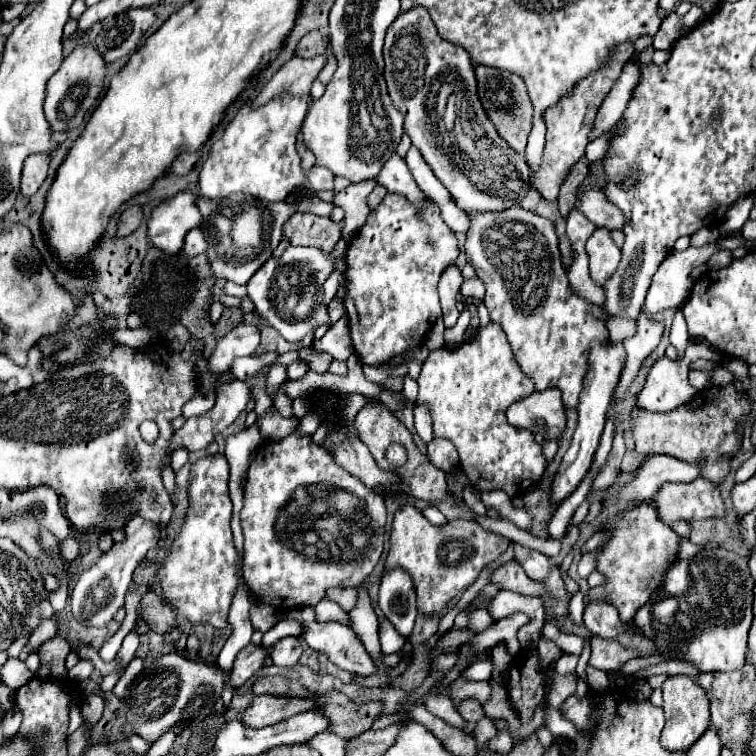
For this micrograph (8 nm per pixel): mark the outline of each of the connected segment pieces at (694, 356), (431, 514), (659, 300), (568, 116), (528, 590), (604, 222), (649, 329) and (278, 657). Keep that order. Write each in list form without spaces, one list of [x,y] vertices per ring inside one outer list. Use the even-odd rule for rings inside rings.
[[[690,340],[688,350],[686,350],[686,356],[680,362],[672,362],[668,358],[660,358],[652,366],[646,384],[644,384],[642,392],[638,394],[638,406],[640,408],[646,408],[650,412],[672,412],[672,410],[676,410],[680,406],[690,404],[690,400],[696,398],[696,390],[688,384],[688,370],[690,370],[690,362],[692,360],[698,360],[698,358],[708,358],[708,360],[716,364],[720,362],[720,356],[706,342],[700,342],[700,340]]]
[[[428,506],[422,512],[426,519],[436,526],[443,526],[447,523],[447,519],[436,506]]]
[[[714,240],[702,248],[690,246],[684,252],[676,252],[676,250],[670,252],[666,260],[660,264],[658,272],[654,274],[650,290],[646,294],[644,306],[648,308],[648,312],[656,314],[666,308],[680,308],[692,290],[688,288],[690,272],[696,266],[706,264],[710,256],[716,254],[718,250],[720,244],[718,240]]]
[[[626,44],[626,48],[618,48],[618,52],[614,52],[614,60],[610,60],[610,64],[606,68],[602,68],[602,72],[594,72],[594,76],[582,80],[582,84],[578,84],[578,88],[574,88],[574,92],[568,98],[562,98],[556,106],[552,106],[544,112],[548,132],[546,132],[546,148],[544,148],[544,156],[542,156],[542,166],[540,166],[538,180],[536,180],[536,188],[544,198],[556,200],[558,190],[560,190],[564,178],[568,176],[570,168],[584,154],[584,148],[588,144],[588,134],[594,128],[596,112],[598,112],[604,96],[610,92],[610,88],[618,80],[622,66],[632,56],[632,52],[634,52],[632,44]]]
[[[508,562],[502,568],[498,568],[490,582],[498,584],[504,590],[512,590],[516,594],[522,594],[522,596],[542,596],[544,594],[544,584],[530,580],[524,574],[524,570],[520,566],[516,566],[514,562]]]
[[[600,190],[584,192],[576,208],[582,210],[588,216],[588,220],[592,220],[596,226],[604,226],[608,230],[620,230],[620,232],[626,226],[626,216]]]
[[[644,314],[638,316],[638,332],[636,336],[624,340],[624,348],[626,348],[626,354],[628,354],[628,362],[620,374],[620,380],[618,380],[618,386],[612,394],[612,404],[616,404],[620,400],[620,394],[624,394],[630,386],[630,382],[636,378],[642,362],[648,358],[648,354],[658,346],[660,338],[662,338],[662,330],[664,326],[660,322],[652,324]]]
[[[286,636],[282,640],[278,640],[274,646],[272,646],[272,662],[276,666],[296,666],[298,664],[298,658],[302,654],[302,644],[300,644],[300,638],[294,638],[294,636]]]

